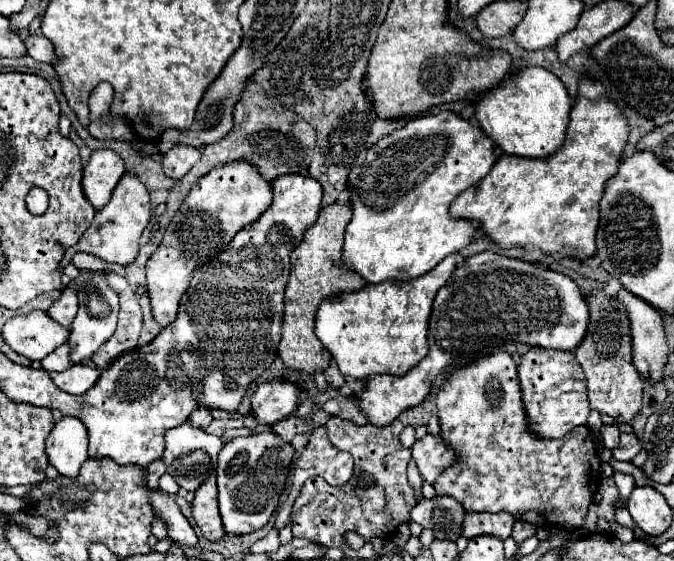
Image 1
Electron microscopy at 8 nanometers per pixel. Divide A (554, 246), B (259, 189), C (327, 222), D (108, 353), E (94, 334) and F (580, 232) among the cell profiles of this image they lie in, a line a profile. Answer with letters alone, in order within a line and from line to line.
A F
B
C
D
E

